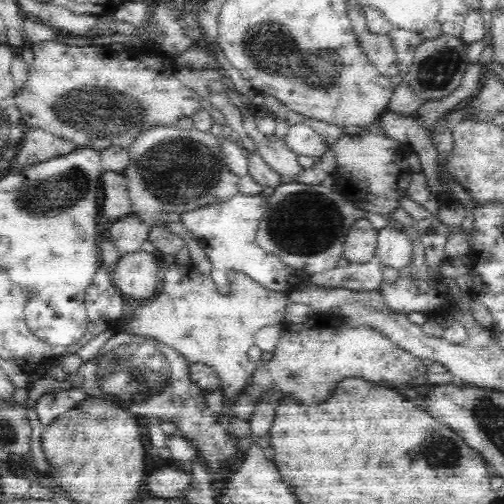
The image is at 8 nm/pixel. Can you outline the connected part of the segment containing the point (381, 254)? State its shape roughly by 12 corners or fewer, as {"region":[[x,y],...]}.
{"region":[[379,228],[375,255],[399,271],[412,261],[412,242],[401,230]]}

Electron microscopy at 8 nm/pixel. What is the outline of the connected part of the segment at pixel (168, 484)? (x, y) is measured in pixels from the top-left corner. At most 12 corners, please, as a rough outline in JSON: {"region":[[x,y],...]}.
{"region":[[188,469],[160,470],[144,482],[145,493],[181,499],[190,488]]}

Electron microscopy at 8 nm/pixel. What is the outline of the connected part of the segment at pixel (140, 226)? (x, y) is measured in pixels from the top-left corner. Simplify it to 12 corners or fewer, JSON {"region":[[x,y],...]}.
{"region":[[132,214],[108,229],[120,257],[141,251],[150,233]]}

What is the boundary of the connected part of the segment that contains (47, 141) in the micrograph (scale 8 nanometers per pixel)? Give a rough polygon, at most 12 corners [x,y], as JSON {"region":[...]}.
{"region":[[28,129],[16,154],[18,166],[41,165],[77,147]]}

